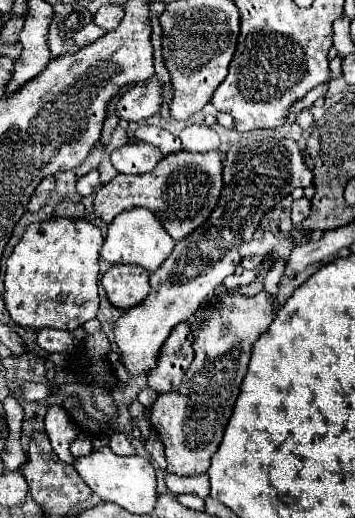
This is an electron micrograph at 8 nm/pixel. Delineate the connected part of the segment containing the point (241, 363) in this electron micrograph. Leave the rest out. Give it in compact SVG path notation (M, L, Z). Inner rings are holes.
M261 291L255 297L237 293L221 295L217 305L207 305L191 317L195 359L183 377L179 389L163 393L151 405L151 425L161 435L167 455L167 471L179 477L203 475L209 469L209 459L217 451L227 421L231 417L241 381L247 373L251 345L259 339L273 321L271 297Z

